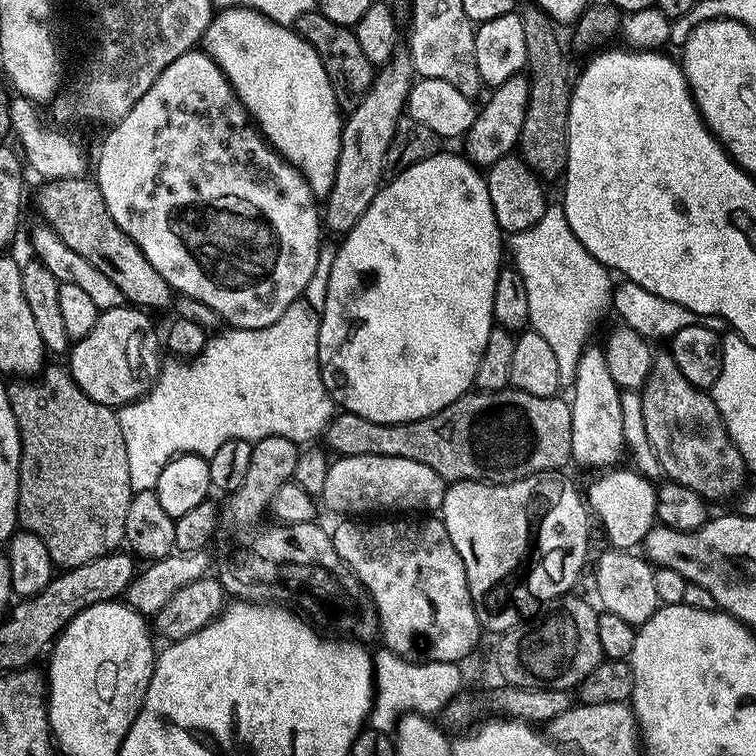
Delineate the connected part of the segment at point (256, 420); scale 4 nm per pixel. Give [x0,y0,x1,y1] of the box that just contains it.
[118,298,334,492]

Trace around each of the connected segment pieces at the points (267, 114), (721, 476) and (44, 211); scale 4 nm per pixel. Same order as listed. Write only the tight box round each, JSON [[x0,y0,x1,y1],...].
[[202,8,342,197],[639,355,745,502],[36,178,174,310]]

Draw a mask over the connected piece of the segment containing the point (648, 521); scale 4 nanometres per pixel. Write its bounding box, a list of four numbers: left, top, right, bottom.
[586,466,656,551]

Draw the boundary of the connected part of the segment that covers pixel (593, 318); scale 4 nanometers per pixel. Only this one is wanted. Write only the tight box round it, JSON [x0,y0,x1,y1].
[508,203,614,388]

